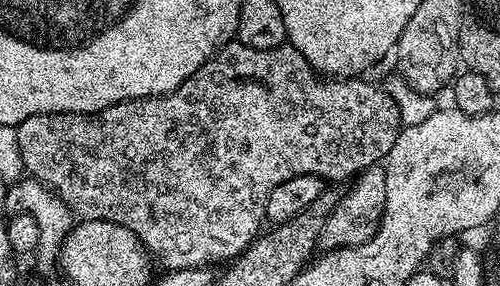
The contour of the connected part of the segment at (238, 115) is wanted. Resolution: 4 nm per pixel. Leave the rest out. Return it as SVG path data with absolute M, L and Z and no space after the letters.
M234 40L216 50L190 78L179 84L179 88L169 94L162 94L160 98L132 98L108 106L98 114L36 114L23 120L16 127L19 152L23 156L25 174L57 193L78 219L90 218L123 224L123 228L135 232L141 245L158 263L161 261L165 268L183 270L194 266L208 267L213 264L209 262L225 264L242 254L253 243L253 239L258 237L265 222L267 196L271 196L271 191L279 188L279 184L292 180L295 176L315 176L337 184L340 178L352 179L361 171L378 165L389 155L403 129L401 110L387 91L361 81L365 80L360 77L326 80L298 50L288 44L260 50Z

